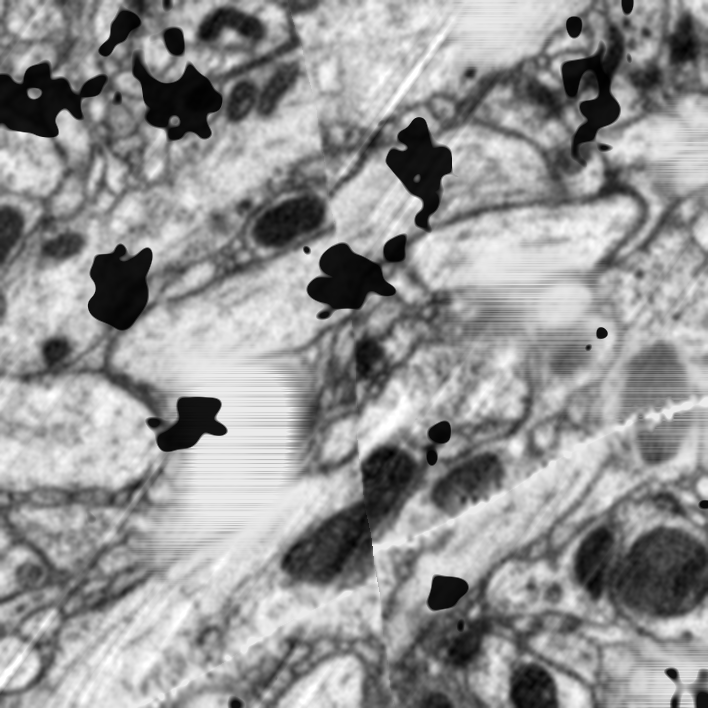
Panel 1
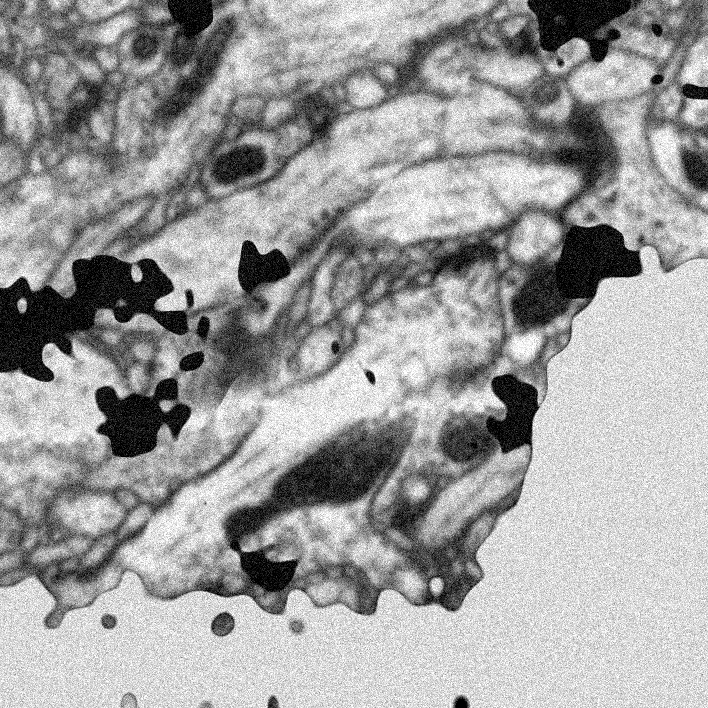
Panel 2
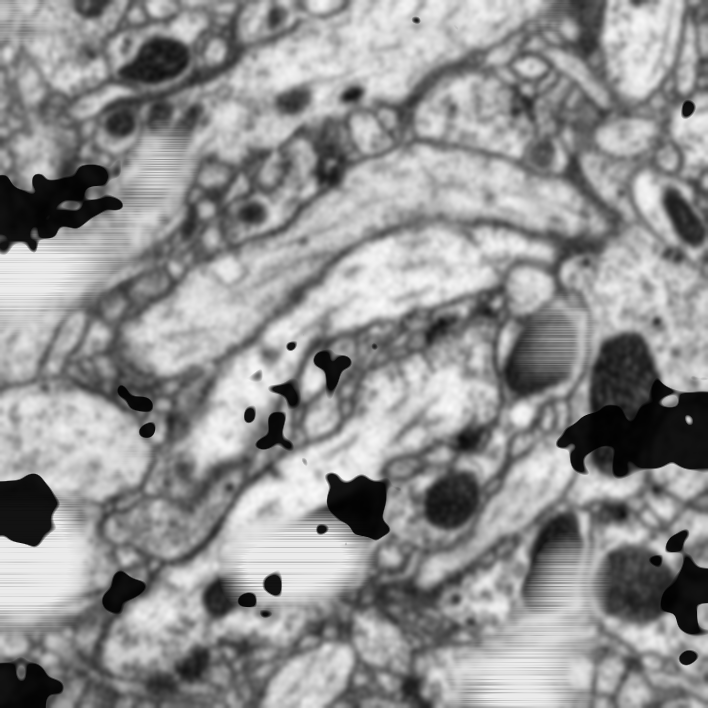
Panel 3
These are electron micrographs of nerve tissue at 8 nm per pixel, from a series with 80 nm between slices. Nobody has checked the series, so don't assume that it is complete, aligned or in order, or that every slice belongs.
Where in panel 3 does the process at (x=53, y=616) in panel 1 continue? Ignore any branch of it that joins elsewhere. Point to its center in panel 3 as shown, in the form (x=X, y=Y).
(x=15, y=643)

